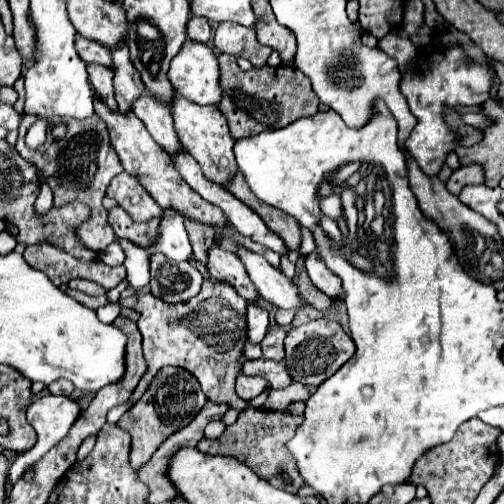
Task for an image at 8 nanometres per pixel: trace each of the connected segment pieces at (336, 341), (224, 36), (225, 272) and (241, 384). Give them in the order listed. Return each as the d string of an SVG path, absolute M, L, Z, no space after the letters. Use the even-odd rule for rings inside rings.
M312 320L304 326L298 326L298 328L294 326L290 328L284 344L286 344L288 372L296 382L306 384L312 392L324 380L328 380L342 364L346 364L346 360L350 360L352 354L356 352L352 338L342 330L338 322L332 322L332 320Z
M222 22L216 28L214 46L224 54L232 54L236 58L242 56L242 58L250 60L252 66L256 66L256 68L266 66L266 60L272 54L272 50L268 46L262 46L256 40L256 32L252 28L232 24L232 22Z
M216 244L210 250L208 272L216 280L226 280L228 284L232 284L240 292L240 296L244 296L246 300L254 302L254 300L260 298L260 294L256 292L256 286L252 284L246 268L244 268L244 264L240 264L240 258L236 258L230 252L224 252Z
M240 374L236 378L236 394L242 400L252 400L260 392L264 392L264 390L270 390L270 384L266 380L262 380L262 376L246 376L246 374Z

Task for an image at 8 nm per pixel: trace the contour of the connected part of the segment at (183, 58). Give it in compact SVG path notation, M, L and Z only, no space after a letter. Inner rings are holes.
M186 40L184 48L174 56L168 78L176 94L200 106L220 104L224 90L220 88L220 64L212 48Z

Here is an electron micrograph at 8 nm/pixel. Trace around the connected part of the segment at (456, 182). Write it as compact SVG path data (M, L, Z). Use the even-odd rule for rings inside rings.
M468 164L468 166L462 166L460 170L452 172L446 188L452 194L458 194L462 190L462 186L466 186L466 184L482 184L482 182L484 182L484 168L480 164Z

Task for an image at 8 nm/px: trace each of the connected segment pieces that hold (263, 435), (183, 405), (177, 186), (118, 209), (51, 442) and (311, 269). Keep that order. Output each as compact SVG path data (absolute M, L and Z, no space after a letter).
M244 410L236 424L226 426L224 434L218 440L204 438L198 444L198 450L212 456L234 456L240 462L248 464L262 480L270 482L272 486L286 490L290 494L298 494L304 486L304 478L296 468L294 456L288 452L286 442L294 436L296 428L304 422L304 414L290 414L290 412L266 412L266 410Z
M162 368L148 390L142 394L142 398L118 420L118 428L130 432L132 436L132 452L130 452L130 464L134 470L140 470L156 452L156 448L178 428L184 428L192 422L192 418L202 410L206 404L206 396L200 390L198 380L186 372L184 368Z
M94 98L94 108L96 108L96 114L100 114L100 118L108 124L112 146L116 148L124 170L128 174L136 176L140 180L140 184L148 190L148 194L162 208L176 208L176 212L180 212L184 218L192 218L192 220L196 220L200 224L210 224L214 228L228 228L230 226L230 222L224 216L224 212L220 212L220 208L216 208L214 204L206 202L204 198L200 198L184 182L180 172L176 172L176 168L172 168L172 162L168 160L168 154L152 140L152 136L148 134L144 122L140 122L134 112L126 114L126 116L122 116L120 112L110 112L108 106L104 106L104 102L100 102L98 98Z
M114 206L108 212L108 222L110 222L116 238L128 240L140 248L148 248L148 244L152 244L152 240L156 240L158 228L160 228L158 218L150 218L148 222L136 222L128 216L128 212L122 206Z
M44 396L40 400L36 400L30 408L28 408L28 422L34 426L36 434L38 434L38 442L32 450L28 450L26 454L18 456L10 470L10 484L16 482L16 478L22 476L24 468L28 464L38 462L52 446L56 446L70 430L70 426L76 422L80 414L80 404L70 400L68 396Z
M318 252L306 256L306 270L308 270L312 282L316 284L316 288L320 288L328 298L344 300L344 290L342 290L340 278L332 270L326 268L326 264Z

